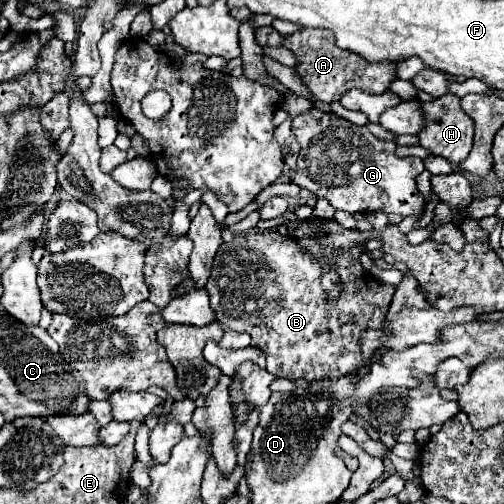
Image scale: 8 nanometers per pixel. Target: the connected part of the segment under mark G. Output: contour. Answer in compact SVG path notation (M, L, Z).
M309 109L293 119L291 131L295 133L301 151L297 159L297 167L289 171L291 183L299 185L301 189L313 191L319 199L327 199L333 209L347 211L347 213L399 213L401 217L421 217L425 213L427 201L419 195L415 185L415 177L425 169L419 157L397 157L395 155L395 141L381 141L371 135L367 127L353 125L347 119L337 117L335 113L325 113L319 109Z

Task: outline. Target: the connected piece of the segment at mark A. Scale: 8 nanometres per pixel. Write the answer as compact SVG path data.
M303 27L301 31L285 37L283 47L291 49L295 53L295 73L301 77L301 81L309 87L311 91L311 103L323 101L323 103L333 103L343 97L349 89L361 89L365 93L385 93L389 91L391 81L395 79L395 65L383 61L383 63L369 63L363 57L337 49L333 43L333 33L325 29L307 29Z

